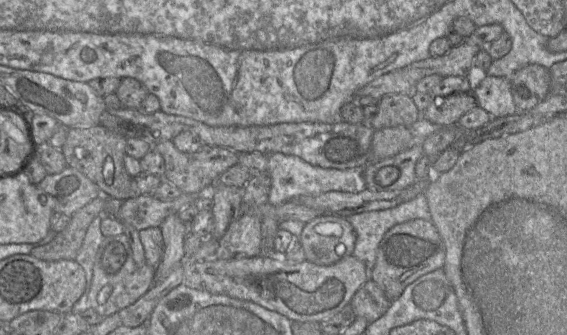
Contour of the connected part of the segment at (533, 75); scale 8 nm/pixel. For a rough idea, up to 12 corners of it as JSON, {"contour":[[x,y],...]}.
{"contour":[[530,64],[513,73],[517,111],[528,112],[546,97],[549,69]]}

